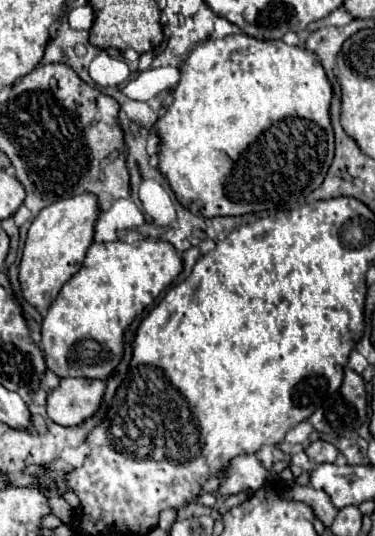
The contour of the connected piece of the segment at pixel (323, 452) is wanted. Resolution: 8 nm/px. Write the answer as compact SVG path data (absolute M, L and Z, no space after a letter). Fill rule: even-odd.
M316 440L312 442L308 448L306 448L306 454L308 458L314 462L314 464L322 464L322 462L336 462L338 458L338 448L332 446L330 442L324 442L324 440Z

